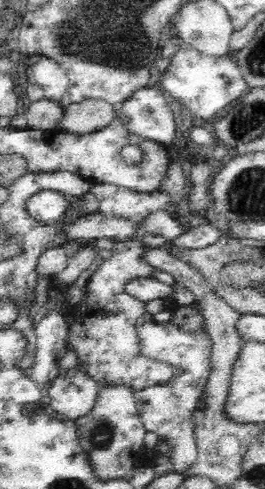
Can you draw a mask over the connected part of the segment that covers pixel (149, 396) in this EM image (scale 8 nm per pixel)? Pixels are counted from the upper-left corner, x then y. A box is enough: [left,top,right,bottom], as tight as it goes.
[136,312,213,473]

